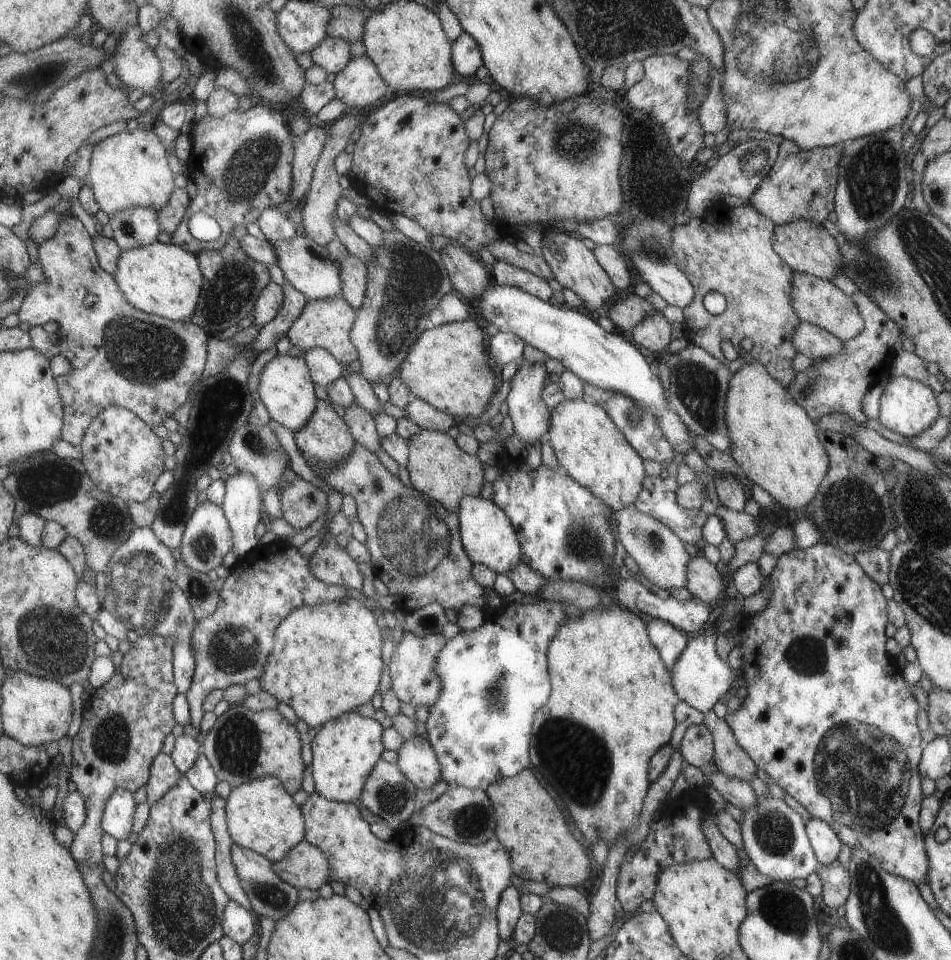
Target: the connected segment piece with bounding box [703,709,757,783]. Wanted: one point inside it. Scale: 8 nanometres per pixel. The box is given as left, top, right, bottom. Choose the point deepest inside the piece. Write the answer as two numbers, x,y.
729,756

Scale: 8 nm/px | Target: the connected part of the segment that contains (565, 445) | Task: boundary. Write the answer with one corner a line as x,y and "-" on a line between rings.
574,398
560,402
551,410
550,430
545,438
554,449
559,466
602,502
608,503
615,512
634,504
646,476
643,458
610,418
605,407
583,398

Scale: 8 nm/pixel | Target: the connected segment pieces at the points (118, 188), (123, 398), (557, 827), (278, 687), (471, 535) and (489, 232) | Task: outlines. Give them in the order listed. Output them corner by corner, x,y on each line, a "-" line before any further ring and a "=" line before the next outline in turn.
141,127
98,142
94,146
87,178
96,191
101,208
110,216
134,206
150,206
154,210
161,210
174,190
174,174
168,168
162,140
152,129
=
72,214
64,215
56,236
38,248
46,282
35,284
17,314
20,321
28,322
32,327
50,320
60,325
62,354
73,367
70,373
57,378
66,407
63,438
82,447
94,421
106,408
114,405
133,410
138,418
145,419
152,426
158,426
172,417
177,408
190,400
196,384
204,378
205,362
208,360
208,332
190,320
178,322
138,310
121,289
115,275
102,266
95,237
86,230
84,222
=
526,767
516,776
500,778
486,794
492,798
497,811
497,838
513,854
514,874
520,880
545,882
550,887
582,884
590,876
590,858
578,842
554,798
536,780
532,767
=
346,596
342,600
304,605
293,610
278,626
269,661
258,680
264,692
272,694
282,704
288,704
297,718
309,727
318,728
345,712
357,711
360,704
366,704
378,690
382,668
382,632
376,624
376,616
362,601
=
479,496
461,498
461,509
458,514
461,521
461,541
474,563
482,563
492,568
497,574
509,574
518,562
522,561
524,551
513,525
512,519
502,510
497,502
=
388,96
376,112
363,118
360,139
354,145
353,163
347,176
351,186
364,194
384,214
400,213
416,220
430,236
446,236
472,252
496,242
496,230
486,222
480,204
470,198
470,178
464,168
464,152
470,144
462,118
446,104
430,104
426,98

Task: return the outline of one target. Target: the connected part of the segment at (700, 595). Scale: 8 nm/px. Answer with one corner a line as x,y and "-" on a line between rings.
704,555
693,556
686,564
686,588
695,598
716,607
725,595
725,582
722,575

